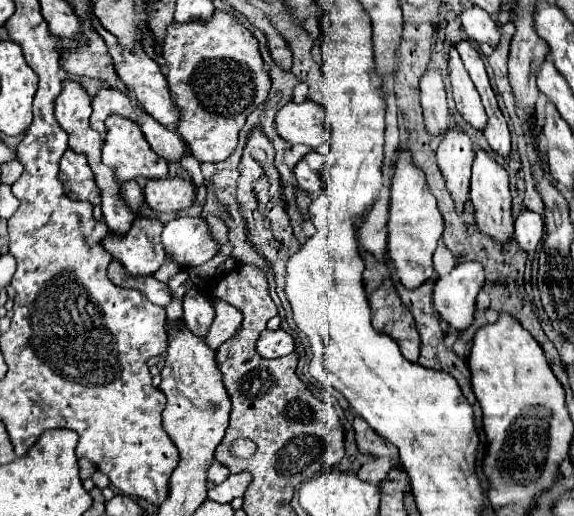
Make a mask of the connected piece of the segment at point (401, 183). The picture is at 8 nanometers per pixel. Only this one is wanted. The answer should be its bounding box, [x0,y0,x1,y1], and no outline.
[388,153,444,289]

